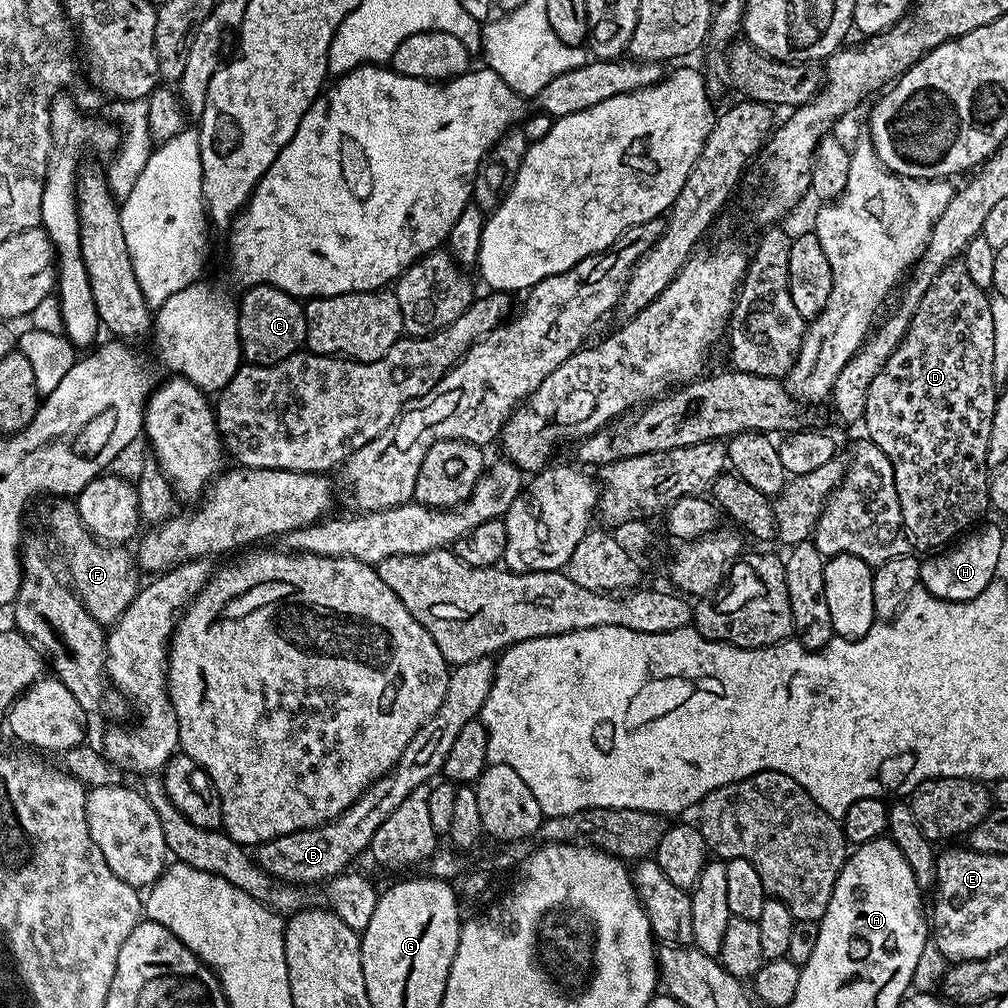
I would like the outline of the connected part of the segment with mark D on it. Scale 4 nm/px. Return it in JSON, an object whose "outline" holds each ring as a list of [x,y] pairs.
{"outline":[[[953,262],[946,265],[938,274],[938,278],[934,278],[934,282],[930,286],[930,290],[926,290],[926,294],[922,298],[922,302],[918,306],[918,310],[912,315],[910,326],[906,330],[906,334],[902,338],[902,342],[894,350],[894,354],[890,354],[890,358],[886,362],[886,366],[874,378],[874,382],[870,384],[870,390],[866,394],[866,406],[864,407],[864,415],[862,417],[862,425],[866,431],[867,439],[876,444],[881,450],[882,454],[886,454],[886,458],[890,458],[890,466],[894,466],[894,486],[898,490],[898,502],[902,506],[902,518],[904,519],[904,528],[915,547],[919,548],[932,548],[928,550],[940,550],[945,546],[951,545],[961,534],[967,533],[969,529],[977,523],[975,521],[983,514],[984,511],[989,511],[990,505],[988,502],[988,477],[990,469],[988,466],[988,459],[986,458],[986,450],[990,446],[990,426],[994,418],[994,406],[996,405],[996,393],[998,391],[998,379],[996,380],[996,316],[992,313],[992,304],[988,301],[989,293],[983,288],[974,286],[974,281],[971,280],[970,274],[966,271],[966,266],[962,262]]]}

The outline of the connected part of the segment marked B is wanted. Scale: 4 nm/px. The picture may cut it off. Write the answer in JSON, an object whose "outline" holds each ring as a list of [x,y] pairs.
{"outline":[[[486,656],[455,665],[448,674],[446,698],[442,698],[442,706],[438,706],[418,734],[410,738],[406,750],[402,750],[398,762],[385,776],[377,778],[340,816],[315,828],[303,828],[270,838],[259,845],[254,852],[256,863],[273,881],[297,886],[316,884],[319,880],[327,882],[351,869],[355,865],[352,863],[371,849],[374,830],[378,830],[378,826],[382,826],[382,822],[386,822],[386,818],[390,818],[390,814],[394,814],[394,810],[398,810],[398,806],[402,806],[402,802],[406,802],[418,786],[435,781],[443,773],[446,754],[450,754],[454,738],[458,738],[466,722],[479,717],[495,677],[495,663]]]}

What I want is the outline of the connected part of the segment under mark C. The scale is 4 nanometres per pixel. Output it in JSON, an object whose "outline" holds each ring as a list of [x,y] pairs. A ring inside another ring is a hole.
{"outline":[[[253,284],[238,300],[238,348],[249,364],[270,365],[290,358],[306,344],[306,314],[297,297],[272,284]]]}

